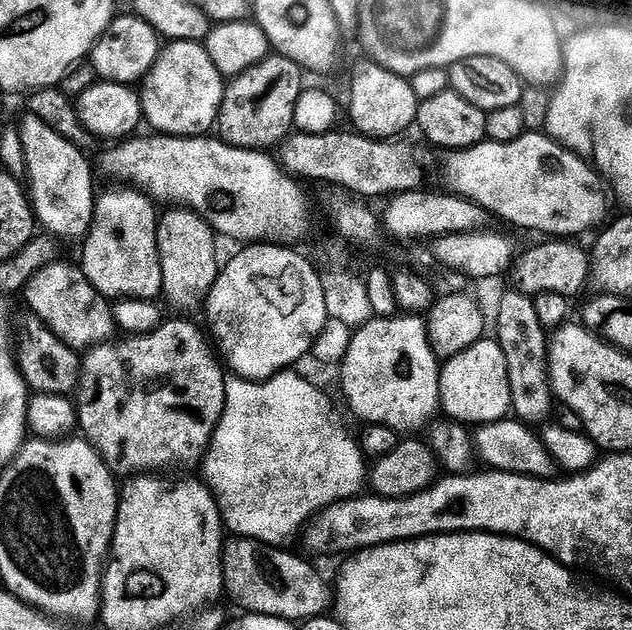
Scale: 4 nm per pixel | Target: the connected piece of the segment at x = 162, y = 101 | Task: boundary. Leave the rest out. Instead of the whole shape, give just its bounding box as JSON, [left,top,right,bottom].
[138,42,226,137]

